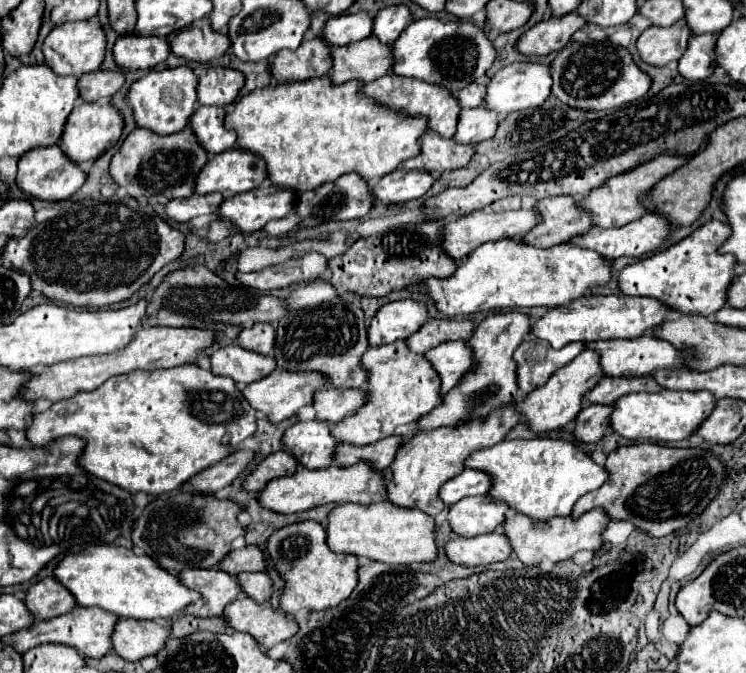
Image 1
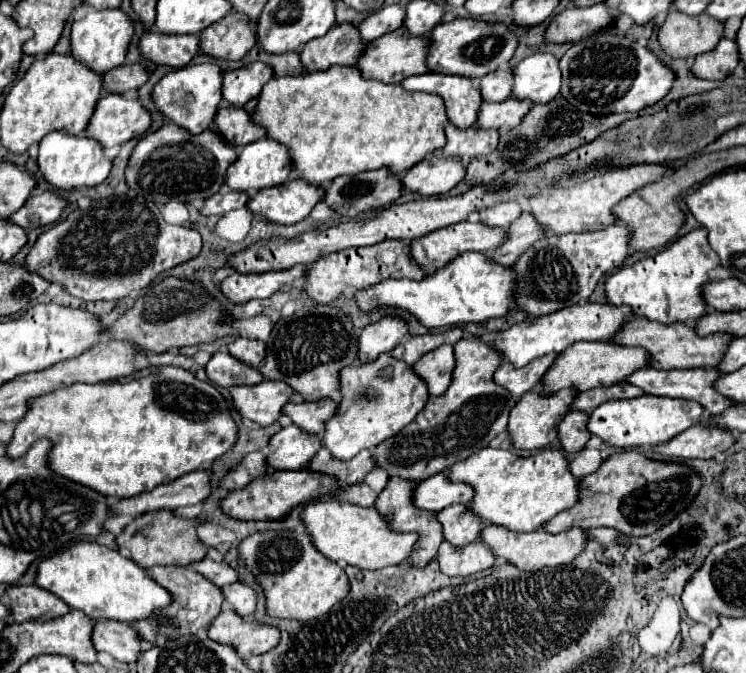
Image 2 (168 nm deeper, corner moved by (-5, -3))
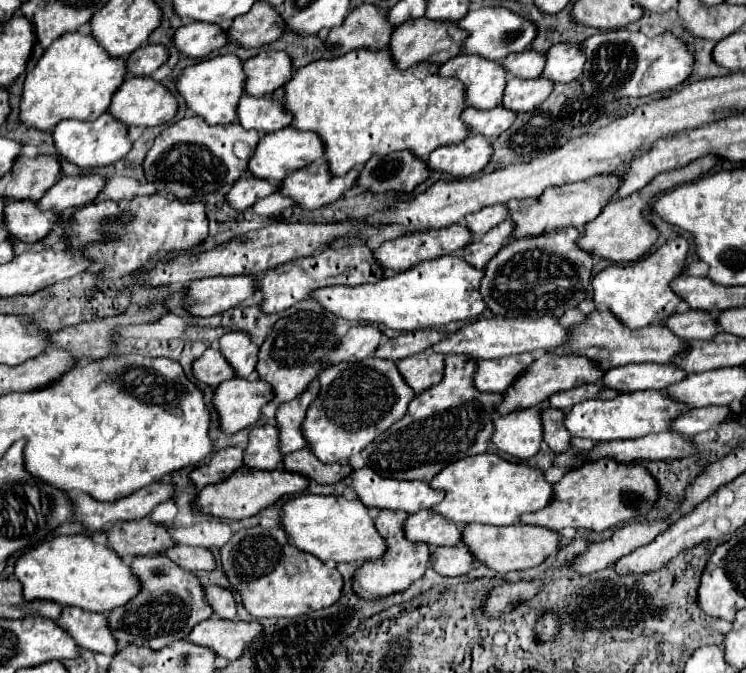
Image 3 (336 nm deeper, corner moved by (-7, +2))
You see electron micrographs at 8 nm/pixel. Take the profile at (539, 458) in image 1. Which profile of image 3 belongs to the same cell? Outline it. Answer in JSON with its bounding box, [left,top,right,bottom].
[429,453,553,525]

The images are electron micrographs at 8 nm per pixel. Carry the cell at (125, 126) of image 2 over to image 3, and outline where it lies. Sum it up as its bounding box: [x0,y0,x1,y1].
[107,77,177,127]

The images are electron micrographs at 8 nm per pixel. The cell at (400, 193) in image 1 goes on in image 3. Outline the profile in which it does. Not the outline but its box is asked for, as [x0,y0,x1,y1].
[429,133,491,177]

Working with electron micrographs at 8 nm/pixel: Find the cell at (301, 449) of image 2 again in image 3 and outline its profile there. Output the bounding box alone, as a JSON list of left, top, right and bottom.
[245,425,283,469]

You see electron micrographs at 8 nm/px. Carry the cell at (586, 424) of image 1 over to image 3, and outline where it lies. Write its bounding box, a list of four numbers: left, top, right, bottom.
[543,405,571,453]

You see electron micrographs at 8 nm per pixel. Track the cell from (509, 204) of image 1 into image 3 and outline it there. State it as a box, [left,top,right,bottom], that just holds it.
[465,205,509,237]

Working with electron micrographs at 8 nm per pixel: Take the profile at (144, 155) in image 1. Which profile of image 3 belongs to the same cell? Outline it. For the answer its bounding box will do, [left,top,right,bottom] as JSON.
[143,117,259,199]

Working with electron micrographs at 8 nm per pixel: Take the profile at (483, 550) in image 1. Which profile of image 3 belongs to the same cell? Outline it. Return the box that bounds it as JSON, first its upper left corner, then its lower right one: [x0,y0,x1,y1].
[431,543,479,577]

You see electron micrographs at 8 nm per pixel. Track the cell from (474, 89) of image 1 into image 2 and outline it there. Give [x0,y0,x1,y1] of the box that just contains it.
[481,68,513,102]

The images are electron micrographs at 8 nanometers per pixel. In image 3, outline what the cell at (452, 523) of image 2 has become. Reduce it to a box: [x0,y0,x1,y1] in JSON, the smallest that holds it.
[405,511,463,545]

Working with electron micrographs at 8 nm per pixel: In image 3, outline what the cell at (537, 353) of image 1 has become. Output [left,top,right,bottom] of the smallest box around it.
[475,353,535,393]

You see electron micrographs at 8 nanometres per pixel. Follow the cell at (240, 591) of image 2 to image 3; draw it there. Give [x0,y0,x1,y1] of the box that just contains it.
[205,585,237,619]

